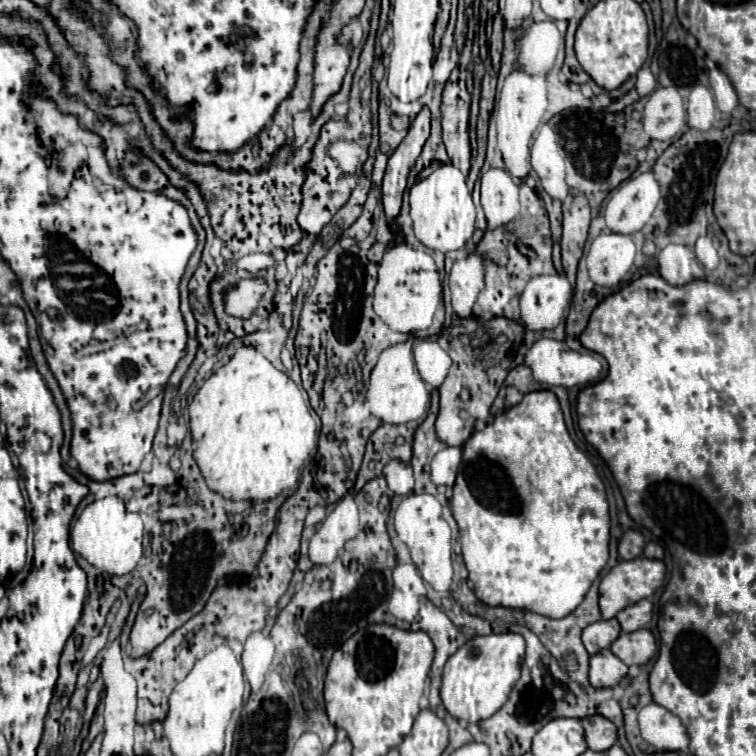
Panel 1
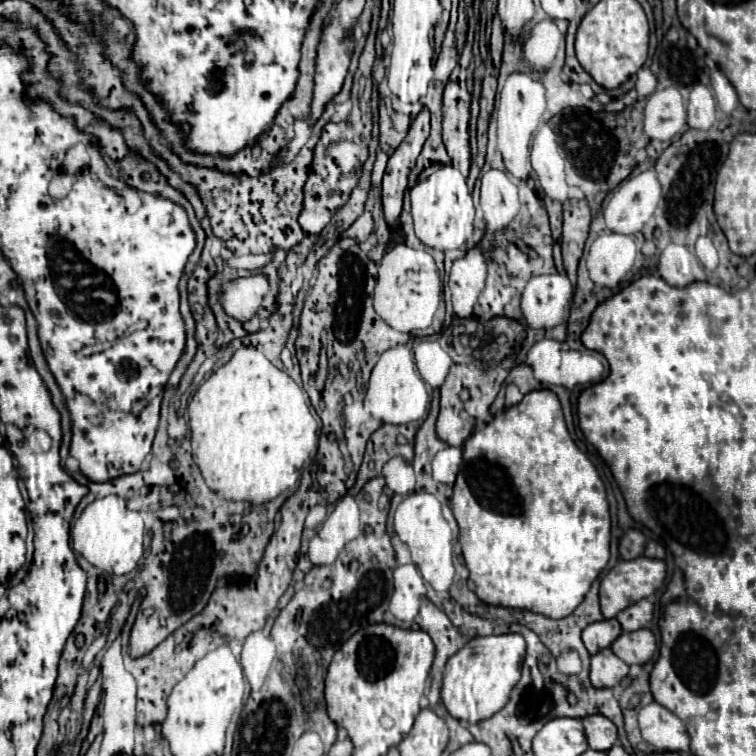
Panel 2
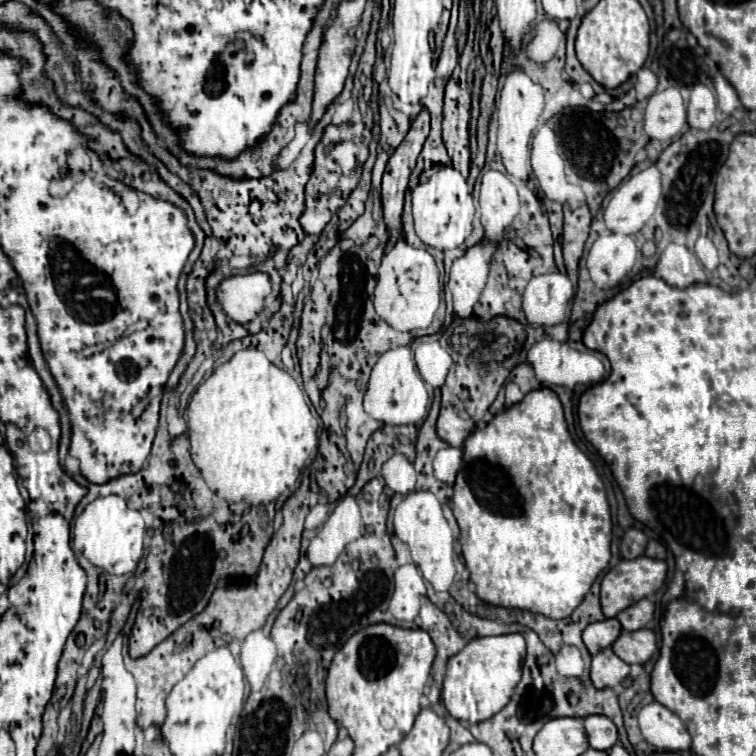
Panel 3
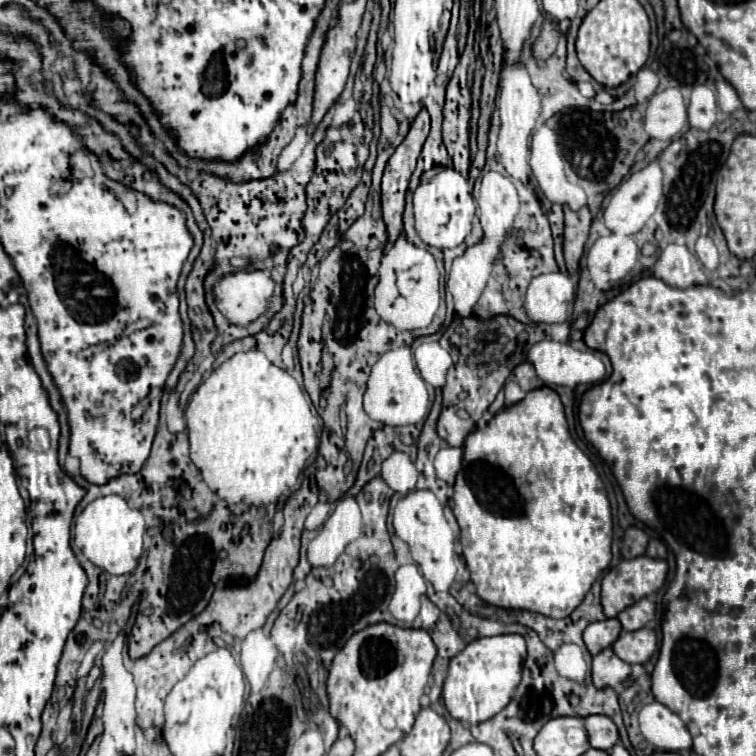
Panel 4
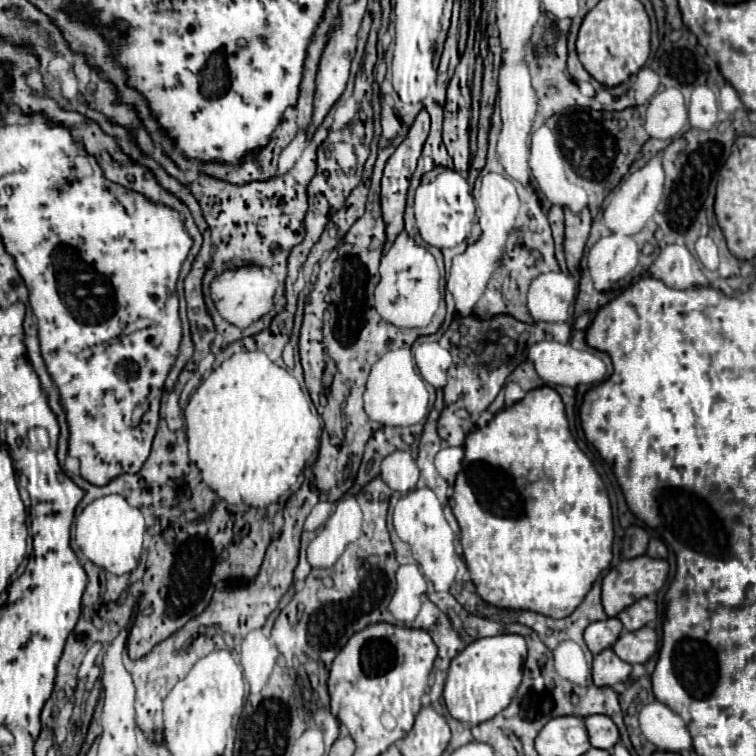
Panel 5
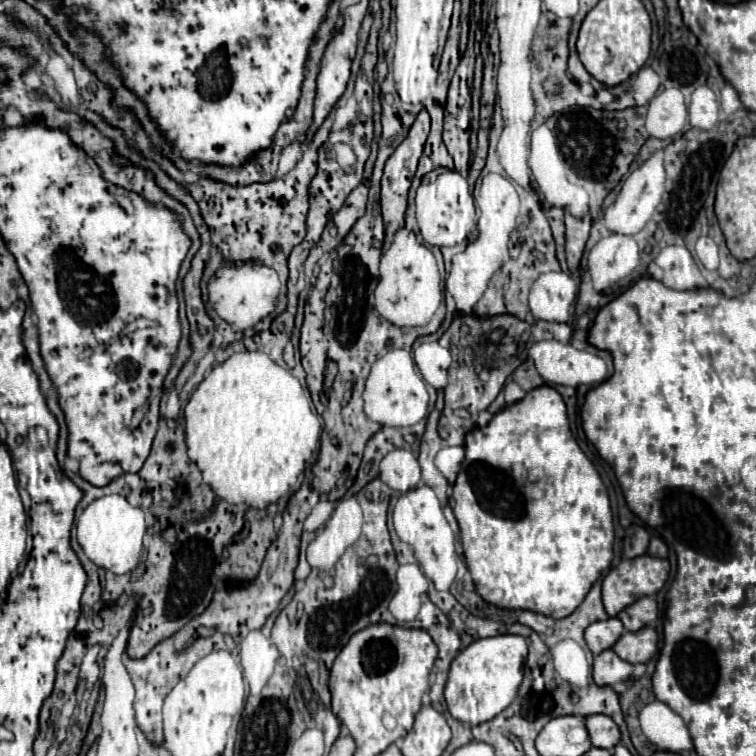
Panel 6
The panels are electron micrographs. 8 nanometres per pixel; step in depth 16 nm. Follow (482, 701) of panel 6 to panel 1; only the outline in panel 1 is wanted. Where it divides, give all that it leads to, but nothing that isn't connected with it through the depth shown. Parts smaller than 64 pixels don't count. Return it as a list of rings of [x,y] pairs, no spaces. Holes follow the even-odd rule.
[[[492,634],[468,640],[454,656],[448,658],[448,664],[444,666],[440,690],[442,704],[454,718],[470,724],[490,718],[506,704],[512,686],[520,678],[522,660],[524,638],[520,634]]]

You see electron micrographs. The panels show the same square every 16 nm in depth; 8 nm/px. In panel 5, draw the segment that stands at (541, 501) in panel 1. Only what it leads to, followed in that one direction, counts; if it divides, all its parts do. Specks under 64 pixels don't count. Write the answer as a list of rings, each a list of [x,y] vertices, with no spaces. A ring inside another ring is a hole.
[[[540,386],[536,390],[530,390],[520,402],[504,408],[498,412],[488,426],[476,428],[466,436],[464,442],[464,464],[462,470],[458,472],[456,478],[456,498],[452,494],[452,500],[456,500],[456,508],[452,504],[454,516],[460,524],[460,542],[464,548],[464,560],[470,570],[472,582],[476,586],[476,592],[482,600],[488,604],[494,604],[498,608],[512,608],[512,610],[530,610],[530,612],[540,612],[544,616],[552,618],[564,618],[570,616],[578,604],[584,600],[596,578],[610,566],[612,562],[612,540],[614,540],[614,528],[612,528],[612,510],[610,510],[610,500],[606,494],[606,488],[594,468],[594,464],[588,460],[588,456],[578,448],[574,442],[570,428],[568,428],[568,418],[566,418],[566,408],[560,398],[560,394],[550,388],[550,386]]]

